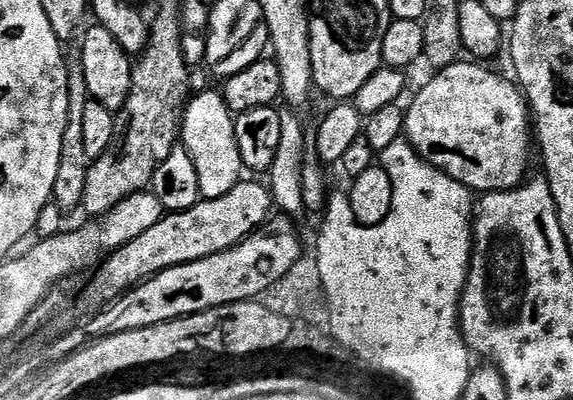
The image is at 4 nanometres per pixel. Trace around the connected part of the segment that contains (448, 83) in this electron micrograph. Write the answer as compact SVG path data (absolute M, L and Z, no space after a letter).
M459 59L433 72L404 114L404 137L422 160L480 195L523 185L529 176L528 152L534 149L534 129L523 92L488 68L492 67Z

